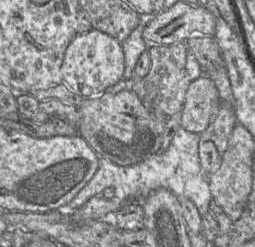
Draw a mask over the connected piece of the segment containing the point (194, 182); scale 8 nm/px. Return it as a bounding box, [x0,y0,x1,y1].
[64,128,212,216]

